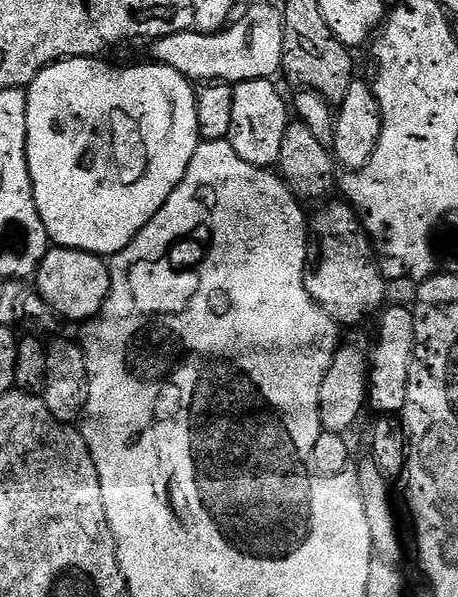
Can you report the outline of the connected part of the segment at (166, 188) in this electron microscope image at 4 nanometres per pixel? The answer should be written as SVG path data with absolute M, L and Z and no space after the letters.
M89 56L86 58L62 58L48 63L43 70L39 70L31 82L27 83L26 93L28 107L26 108L26 152L28 153L28 167L32 191L38 212L42 216L42 224L48 229L49 239L53 243L72 245L76 249L89 250L92 254L101 256L115 252L128 243L137 230L151 219L167 200L180 178L186 172L190 160L194 156L197 146L202 141L198 112L196 111L196 91L189 79L183 78L174 68L161 64L152 66L111 66L103 62L103 57Z

